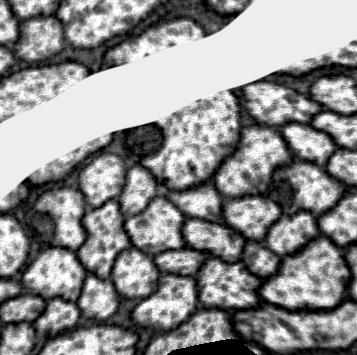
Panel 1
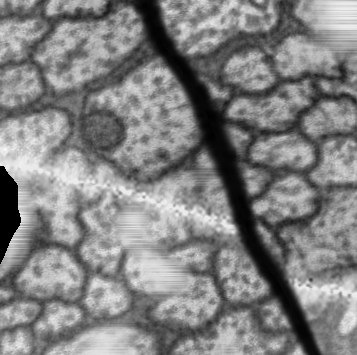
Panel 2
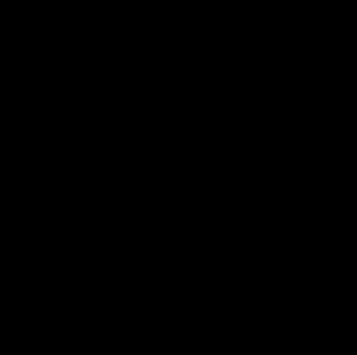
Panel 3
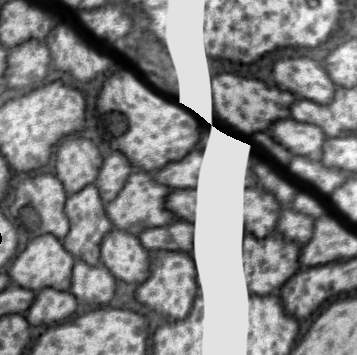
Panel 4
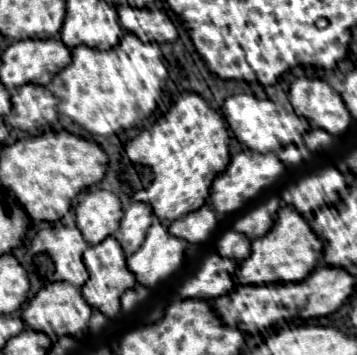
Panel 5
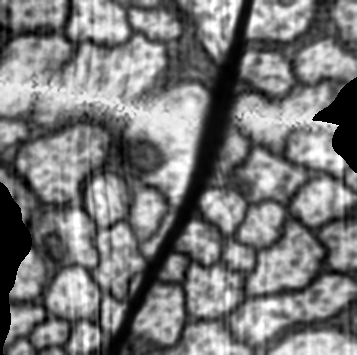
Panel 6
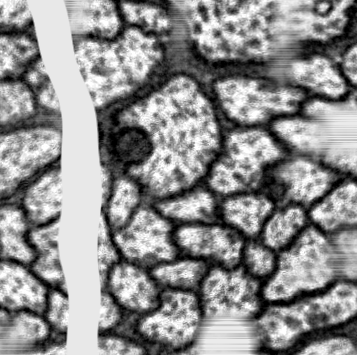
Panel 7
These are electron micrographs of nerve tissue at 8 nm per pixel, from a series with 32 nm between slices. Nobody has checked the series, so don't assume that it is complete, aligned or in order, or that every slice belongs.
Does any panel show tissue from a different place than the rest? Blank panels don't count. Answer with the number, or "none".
none

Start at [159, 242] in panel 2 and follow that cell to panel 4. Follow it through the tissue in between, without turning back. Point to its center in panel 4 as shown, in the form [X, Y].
[138, 207]

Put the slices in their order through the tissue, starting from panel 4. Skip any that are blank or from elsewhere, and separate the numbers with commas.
4, 6, 5, 7, 1, 2

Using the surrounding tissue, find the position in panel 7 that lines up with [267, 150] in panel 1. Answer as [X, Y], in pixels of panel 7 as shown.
[255, 151]

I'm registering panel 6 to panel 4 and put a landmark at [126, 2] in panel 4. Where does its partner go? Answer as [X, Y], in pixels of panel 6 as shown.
[179, 7]

